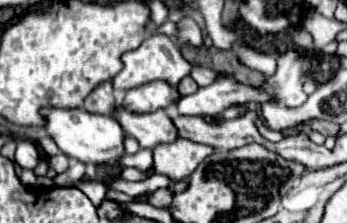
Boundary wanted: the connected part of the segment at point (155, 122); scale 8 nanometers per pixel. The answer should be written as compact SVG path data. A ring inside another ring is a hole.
M118 106L114 118L122 124L124 132L138 140L140 148L154 148L158 144L168 144L178 138L178 130L166 110L156 110L150 114L134 114Z

